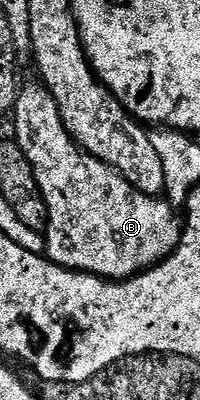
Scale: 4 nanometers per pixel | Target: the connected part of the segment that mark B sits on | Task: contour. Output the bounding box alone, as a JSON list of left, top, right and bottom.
[16,84,183,281]

